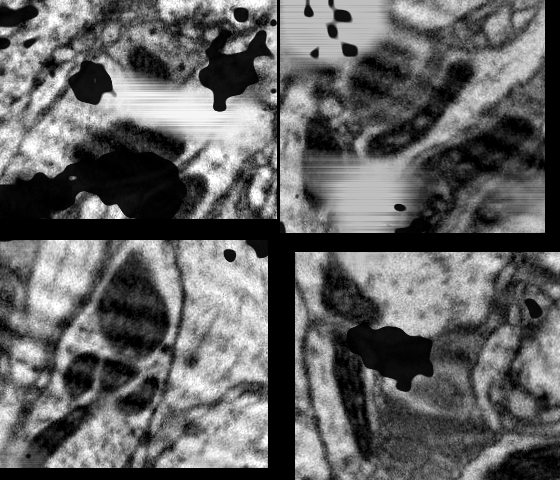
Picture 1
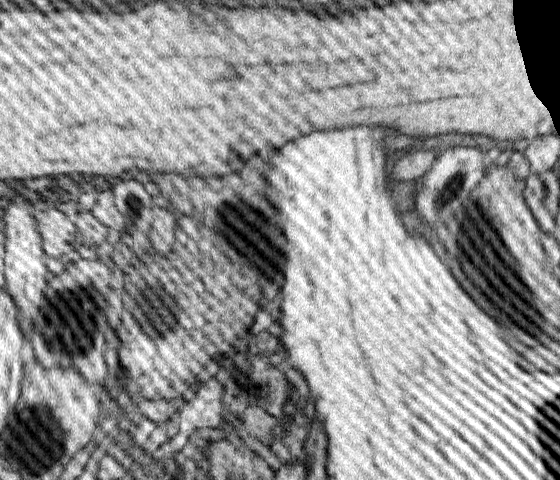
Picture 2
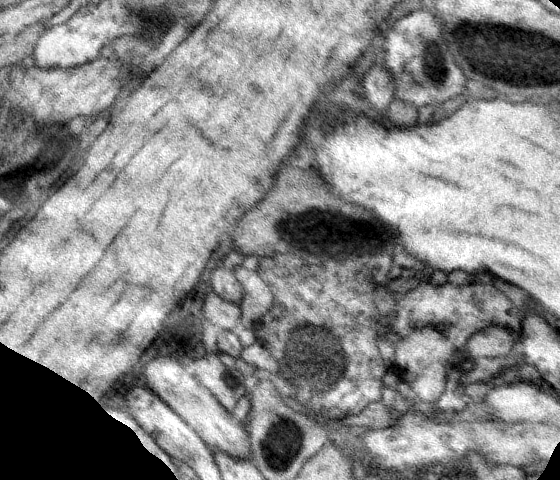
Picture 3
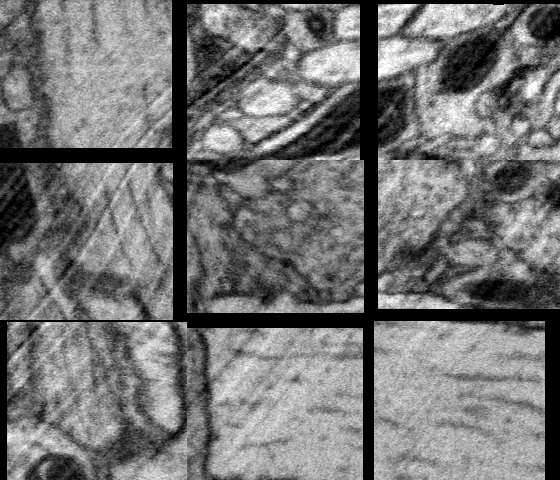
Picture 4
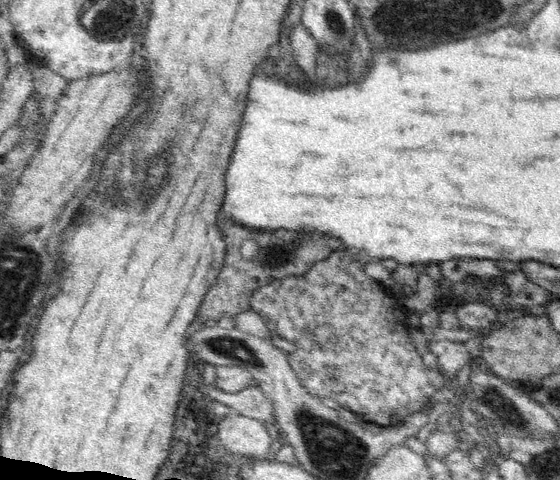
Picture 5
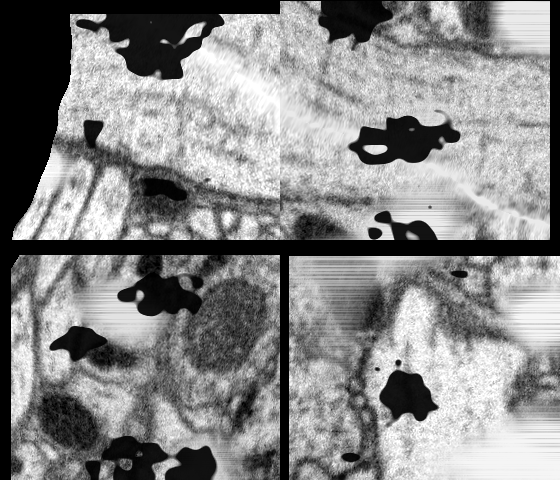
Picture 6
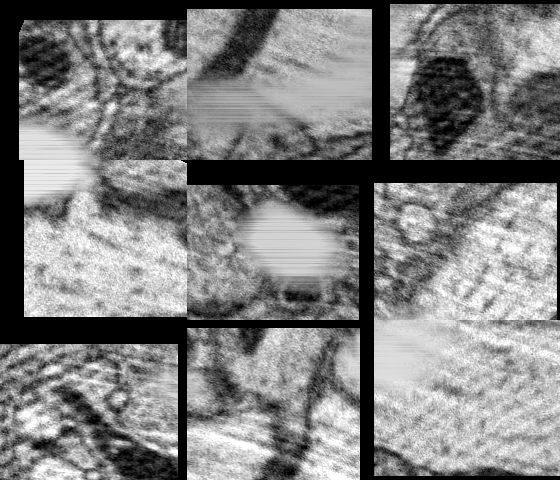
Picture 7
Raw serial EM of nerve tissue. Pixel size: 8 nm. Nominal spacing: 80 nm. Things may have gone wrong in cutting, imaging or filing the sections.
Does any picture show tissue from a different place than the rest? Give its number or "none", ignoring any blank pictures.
1

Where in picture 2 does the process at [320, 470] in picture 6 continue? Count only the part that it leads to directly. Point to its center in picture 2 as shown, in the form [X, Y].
[259, 423]

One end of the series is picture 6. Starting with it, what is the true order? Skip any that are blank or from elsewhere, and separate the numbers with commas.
6, 3, 2, 5, 4, 7

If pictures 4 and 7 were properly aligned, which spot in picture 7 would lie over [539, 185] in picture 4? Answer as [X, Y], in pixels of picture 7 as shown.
[339, 294]

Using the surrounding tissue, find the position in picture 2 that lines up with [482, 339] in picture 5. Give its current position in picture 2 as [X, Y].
[234, 429]

